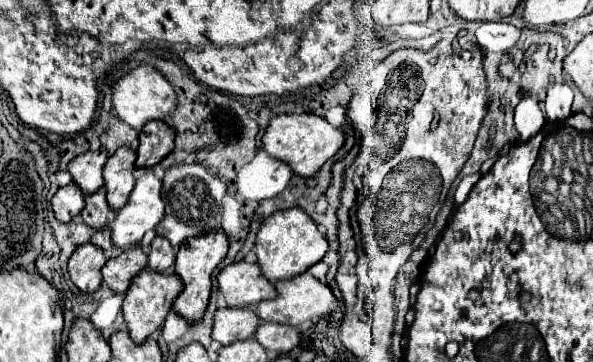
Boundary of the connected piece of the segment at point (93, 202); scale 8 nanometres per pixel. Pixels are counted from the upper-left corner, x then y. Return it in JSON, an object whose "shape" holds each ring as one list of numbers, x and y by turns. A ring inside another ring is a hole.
{"shape":[[99,188,95,194,85,196,85,208,81,212,81,220,95,230,105,228,109,214,109,204,105,200,105,188]]}

